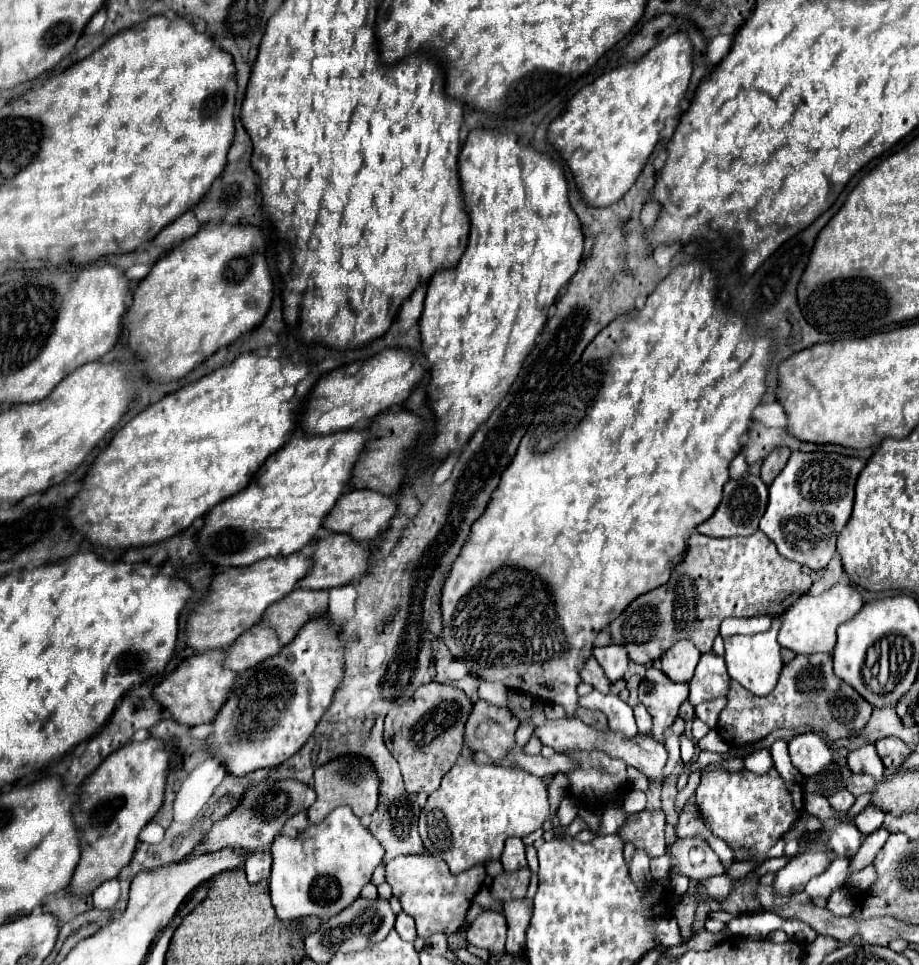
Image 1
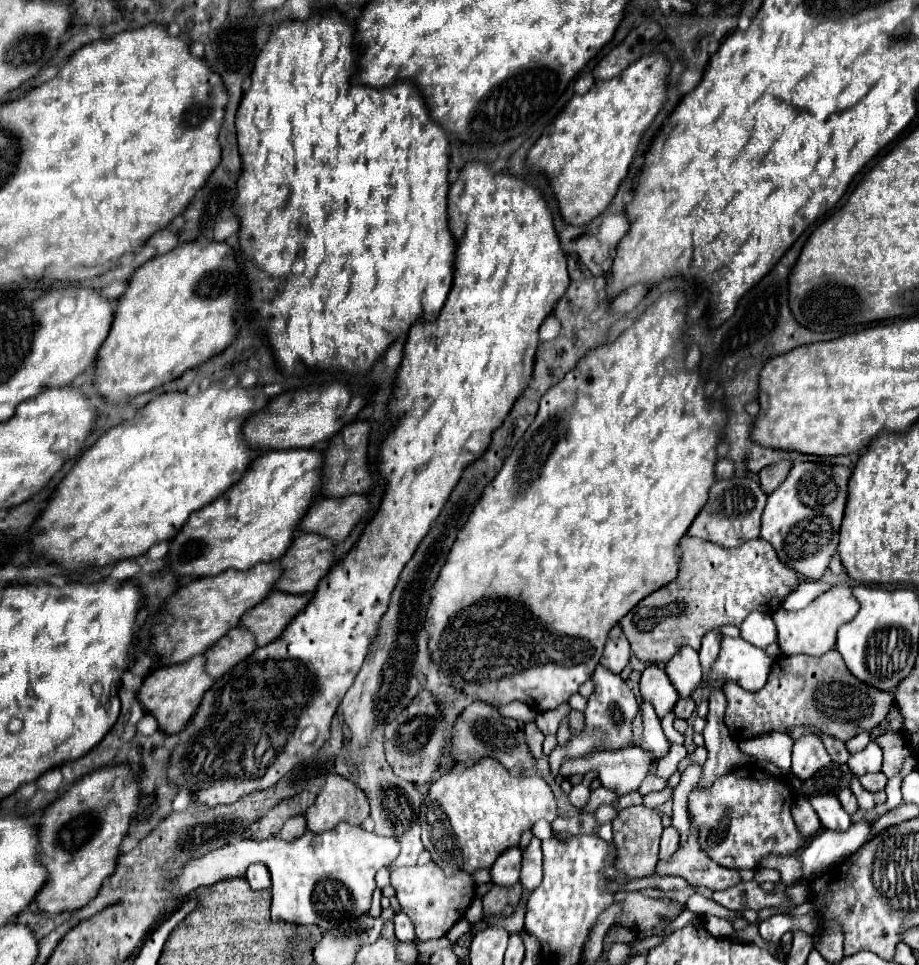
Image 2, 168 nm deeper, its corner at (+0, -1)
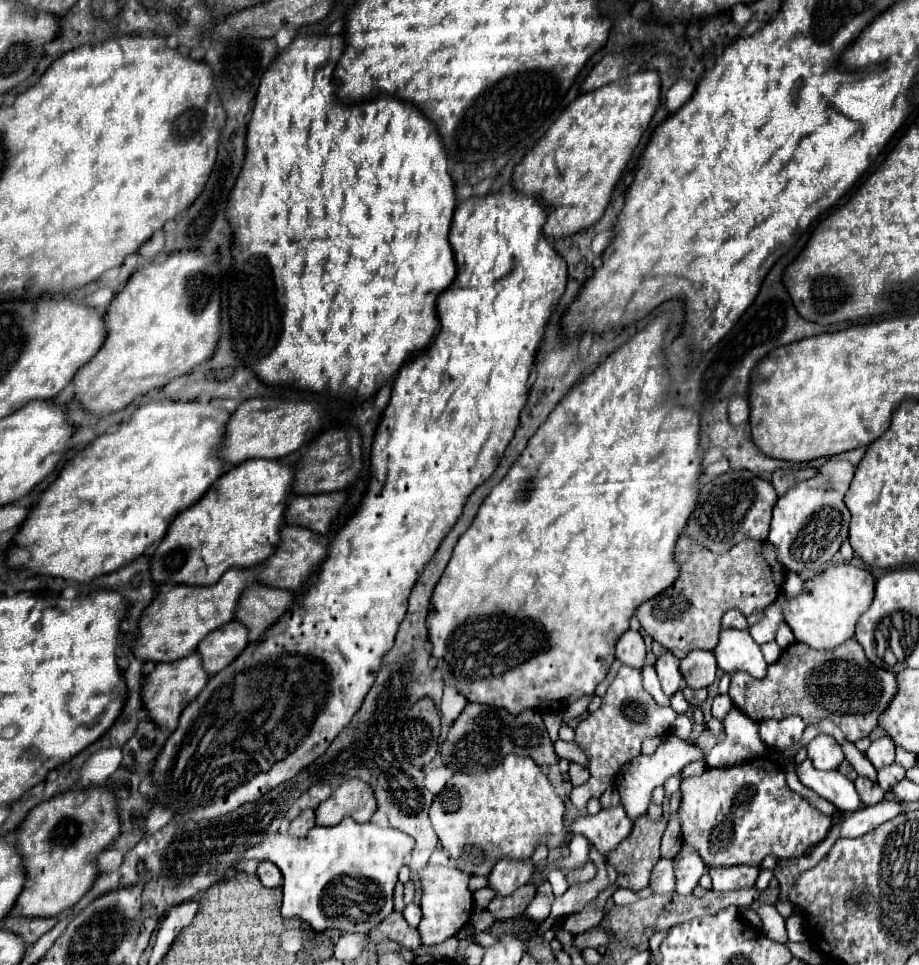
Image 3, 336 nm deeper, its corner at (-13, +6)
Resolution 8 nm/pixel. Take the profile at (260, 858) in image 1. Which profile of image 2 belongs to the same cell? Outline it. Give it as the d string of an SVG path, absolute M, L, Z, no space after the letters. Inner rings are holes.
M252 864L246 872L246 880L250 882L252 890L268 890L270 888L270 874L264 864Z

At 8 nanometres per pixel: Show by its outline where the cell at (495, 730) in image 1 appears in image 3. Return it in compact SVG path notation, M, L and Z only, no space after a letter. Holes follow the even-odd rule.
M467 703L463 713L451 725L439 753L445 767L455 773L481 773L501 763L503 757L509 753L531 757L537 765L555 765L559 761L543 725L543 719L537 711L523 711L521 715L513 717L505 709L493 709L479 703Z

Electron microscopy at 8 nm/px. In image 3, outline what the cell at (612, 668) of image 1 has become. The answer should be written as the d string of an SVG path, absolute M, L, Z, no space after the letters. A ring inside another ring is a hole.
M627 631L619 641L617 641L617 659L623 663L623 665L631 665L631 667L637 667L641 669L643 663L645 663L645 643L643 643L643 637L639 631Z

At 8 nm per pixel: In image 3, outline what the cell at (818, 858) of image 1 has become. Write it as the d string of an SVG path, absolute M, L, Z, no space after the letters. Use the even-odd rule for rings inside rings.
M887 799L871 807L861 807L859 811L847 815L841 827L841 837L853 837L853 839L861 837L901 813L903 813L903 805L899 801L887 801Z

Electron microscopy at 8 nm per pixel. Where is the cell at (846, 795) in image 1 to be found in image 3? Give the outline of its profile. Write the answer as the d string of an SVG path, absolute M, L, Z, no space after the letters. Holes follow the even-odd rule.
M857 777L855 779L855 787L857 787L857 793L859 793L863 805L875 805L885 795L885 791L875 781L871 781L867 777Z

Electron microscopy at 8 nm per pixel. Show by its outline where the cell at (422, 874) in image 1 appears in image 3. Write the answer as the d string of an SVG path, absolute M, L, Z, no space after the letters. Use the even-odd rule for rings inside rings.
M427 865L425 869L419 871L419 877L423 885L423 899L421 899L423 919L419 923L419 935L423 939L423 945L443 943L445 939L453 937L469 921L473 913L473 895L467 889L469 875L453 867Z

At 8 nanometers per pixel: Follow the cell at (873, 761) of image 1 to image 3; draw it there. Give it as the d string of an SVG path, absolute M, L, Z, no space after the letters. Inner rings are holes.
M881 737L871 743L871 747L867 749L865 755L873 763L873 767L879 771L895 761L895 743L889 737Z

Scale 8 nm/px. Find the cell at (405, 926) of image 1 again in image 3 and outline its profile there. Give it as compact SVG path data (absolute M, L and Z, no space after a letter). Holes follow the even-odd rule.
M409 903L409 905L405 907L405 911L403 911L403 917L405 917L405 921L407 921L411 927L417 927L419 921L421 921L421 907L415 905L415 903Z

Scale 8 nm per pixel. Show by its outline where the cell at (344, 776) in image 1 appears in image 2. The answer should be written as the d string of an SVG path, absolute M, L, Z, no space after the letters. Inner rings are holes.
M328 774L316 802L306 810L308 830L332 830L338 822L360 826L370 814L368 798L362 788L340 774Z

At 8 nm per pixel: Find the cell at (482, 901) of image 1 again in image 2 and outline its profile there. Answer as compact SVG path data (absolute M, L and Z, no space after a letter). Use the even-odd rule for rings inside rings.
M475 897L472 900L472 904L470 904L470 908L466 910L466 914L464 914L472 924L476 924L480 918L483 916L483 907L482 907L482 899Z

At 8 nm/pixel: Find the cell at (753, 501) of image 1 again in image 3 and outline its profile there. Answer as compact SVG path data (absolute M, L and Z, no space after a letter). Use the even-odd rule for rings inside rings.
M727 471L711 479L697 497L697 507L691 513L685 535L701 543L713 553L729 551L743 539L765 541L769 533L771 509L777 503L777 493L769 481L755 477L751 471Z

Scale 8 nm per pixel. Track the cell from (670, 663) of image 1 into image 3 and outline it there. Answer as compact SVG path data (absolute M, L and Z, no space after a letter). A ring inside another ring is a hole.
M695 649L681 661L681 675L691 689L709 687L715 681L717 661L711 651Z

